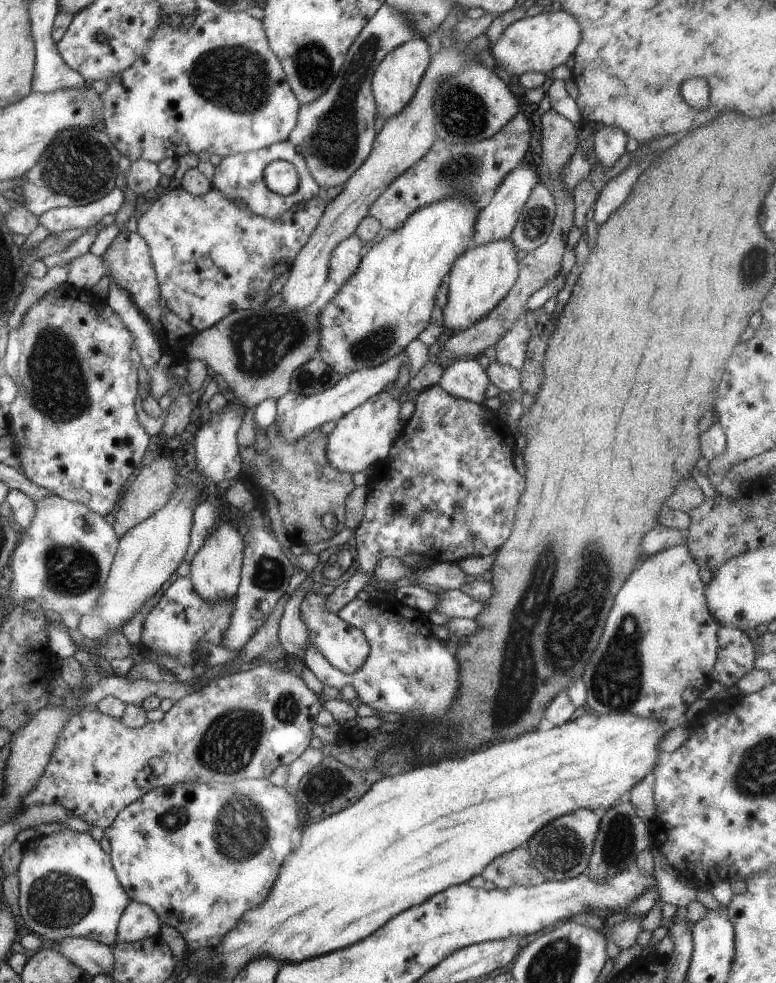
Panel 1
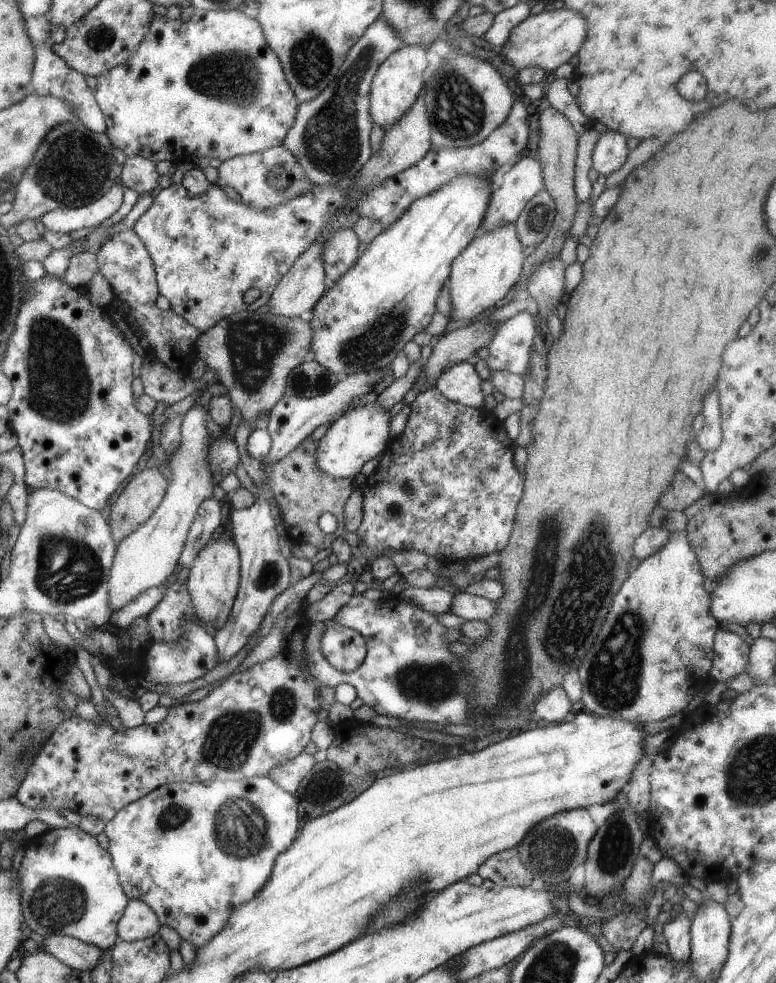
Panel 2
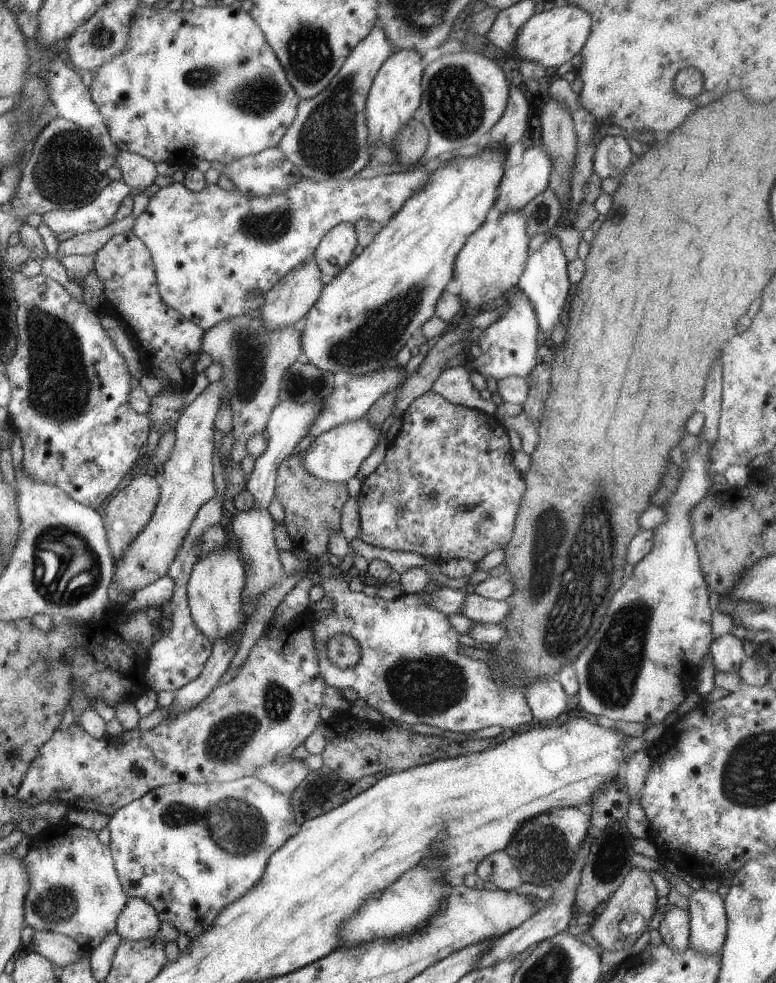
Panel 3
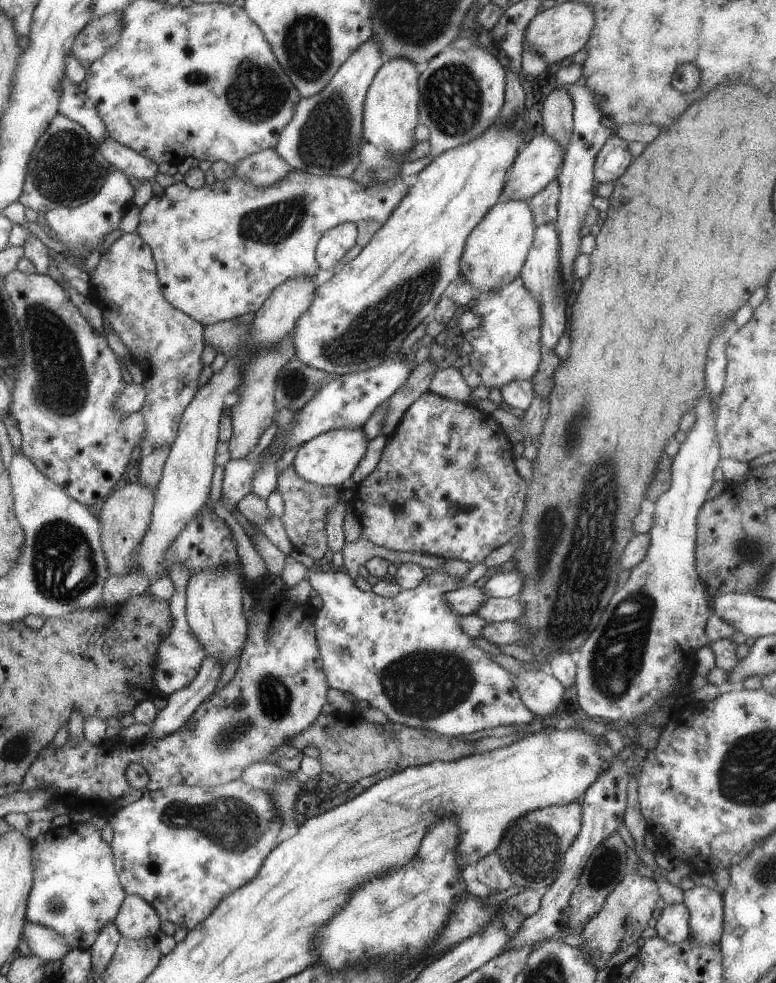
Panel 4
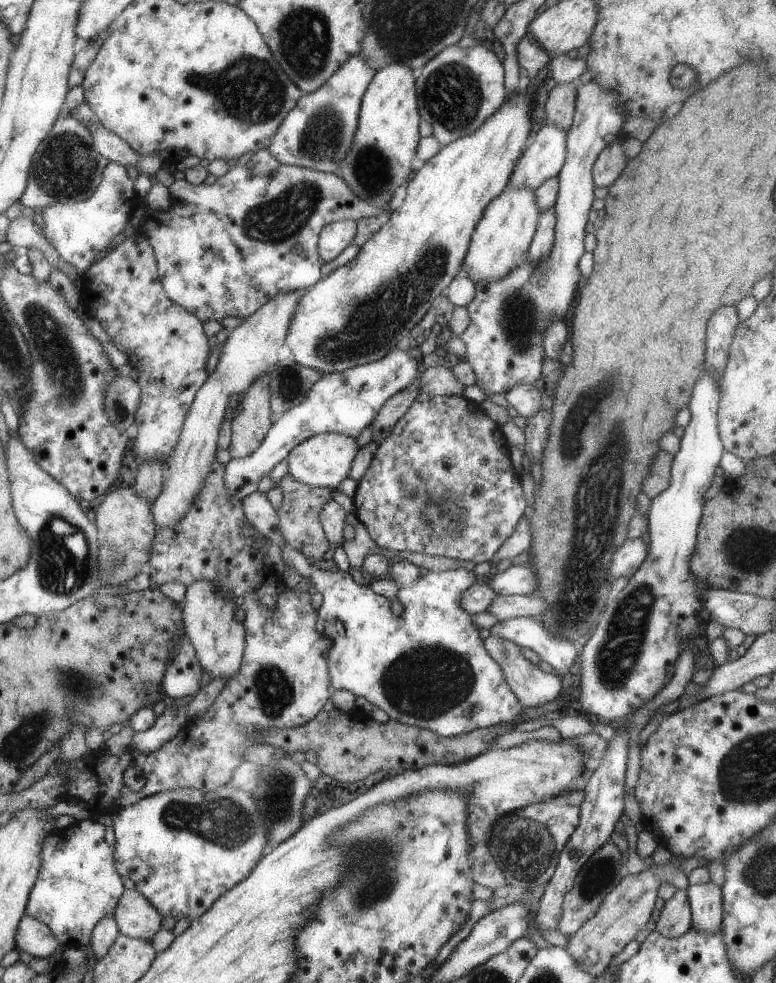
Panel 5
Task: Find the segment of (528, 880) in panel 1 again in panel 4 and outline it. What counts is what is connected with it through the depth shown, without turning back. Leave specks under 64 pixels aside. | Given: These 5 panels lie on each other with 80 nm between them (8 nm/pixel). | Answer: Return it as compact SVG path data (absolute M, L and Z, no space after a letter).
M495 850L485 854L474 865L475 878L478 882L485 884L492 893L498 893L513 885L509 872L503 868Z

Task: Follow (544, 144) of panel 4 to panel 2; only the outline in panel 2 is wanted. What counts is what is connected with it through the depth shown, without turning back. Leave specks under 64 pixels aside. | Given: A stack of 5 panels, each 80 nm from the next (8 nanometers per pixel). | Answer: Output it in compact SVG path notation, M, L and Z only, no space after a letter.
M521 156L505 174L501 185L493 190L481 226L476 234L495 230L503 224L516 222L523 206L543 189L543 172L538 158Z

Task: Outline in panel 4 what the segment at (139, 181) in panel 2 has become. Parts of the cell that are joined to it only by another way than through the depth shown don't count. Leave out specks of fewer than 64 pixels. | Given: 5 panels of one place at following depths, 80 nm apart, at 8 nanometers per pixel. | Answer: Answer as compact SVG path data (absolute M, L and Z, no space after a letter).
M105 138L99 142L99 152L101 157L116 169L121 170L127 179L135 178L140 182L152 181L158 171L158 165L139 154L115 142L111 138Z

